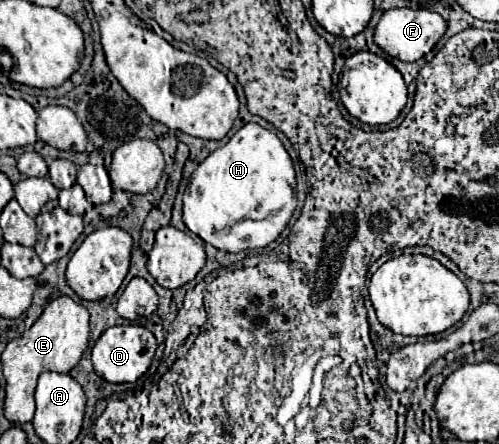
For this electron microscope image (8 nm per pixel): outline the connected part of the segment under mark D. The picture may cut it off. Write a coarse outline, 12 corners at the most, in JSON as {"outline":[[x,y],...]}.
{"outline":[[113,326],[91,350],[97,376],[135,382],[157,340],[145,326]]}

